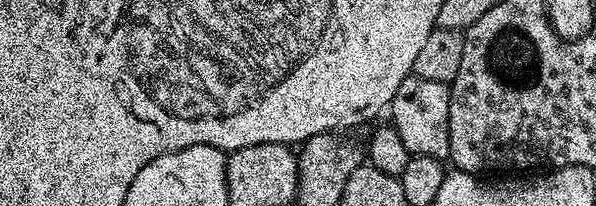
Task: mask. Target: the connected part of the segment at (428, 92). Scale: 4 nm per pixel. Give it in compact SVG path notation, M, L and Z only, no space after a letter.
M411 74L398 85L390 104L392 111L391 126L396 128L398 137L402 137L409 156L421 155L444 161L450 153L450 91L445 84L438 81L426 81Z

